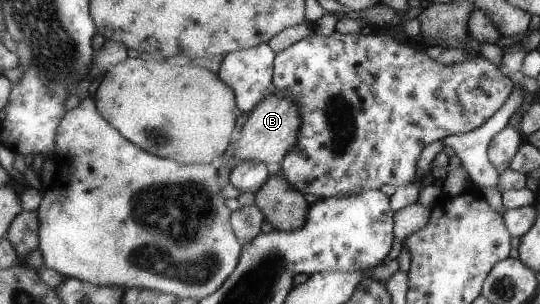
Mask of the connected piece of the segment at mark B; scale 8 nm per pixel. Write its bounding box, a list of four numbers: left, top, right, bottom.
[234,92,300,168]

